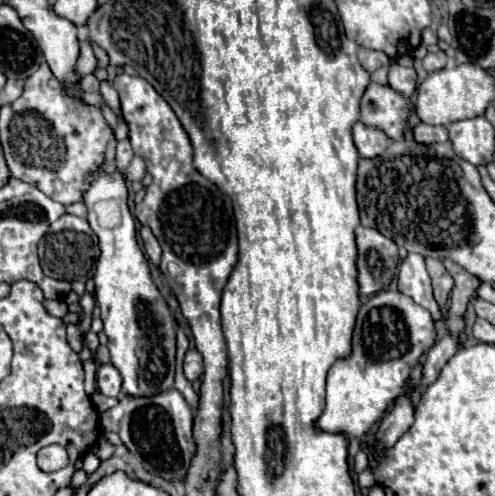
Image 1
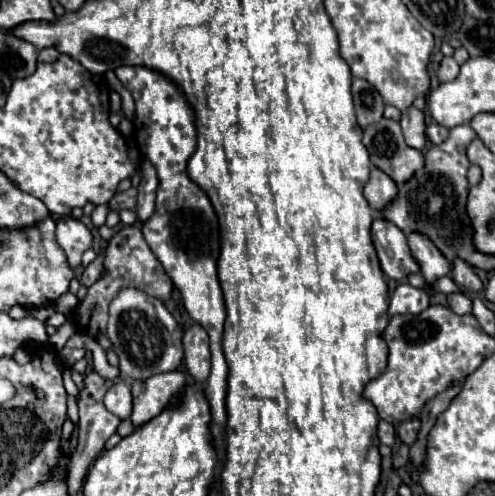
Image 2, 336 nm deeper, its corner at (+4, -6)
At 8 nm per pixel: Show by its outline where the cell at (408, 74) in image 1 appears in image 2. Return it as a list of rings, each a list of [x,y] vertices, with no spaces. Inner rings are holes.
[[[410,106],[406,112],[402,112],[402,130],[404,130],[404,138],[408,142],[408,146],[422,150],[426,144],[426,136],[424,136],[424,114],[416,108]]]

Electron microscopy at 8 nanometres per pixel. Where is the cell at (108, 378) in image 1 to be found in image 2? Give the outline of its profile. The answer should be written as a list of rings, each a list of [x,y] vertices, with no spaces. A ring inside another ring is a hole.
[[[124,380],[116,382],[116,384],[106,392],[106,396],[104,396],[104,406],[106,406],[112,414],[116,414],[118,418],[122,418],[122,420],[130,418],[130,414],[132,414],[132,394],[130,394],[128,382],[124,382]]]

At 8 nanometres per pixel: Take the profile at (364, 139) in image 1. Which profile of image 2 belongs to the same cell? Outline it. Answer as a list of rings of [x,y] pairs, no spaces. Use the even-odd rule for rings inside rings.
[[[372,166],[370,178],[364,186],[364,196],[366,196],[368,204],[374,210],[380,210],[380,206],[384,206],[384,202],[388,202],[388,198],[392,198],[392,194],[396,194],[396,182],[386,172]]]

